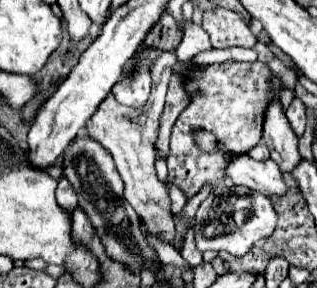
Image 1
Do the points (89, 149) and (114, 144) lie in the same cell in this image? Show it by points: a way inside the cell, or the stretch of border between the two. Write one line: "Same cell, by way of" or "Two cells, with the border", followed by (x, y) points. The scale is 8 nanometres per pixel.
Two cells, with the border (86, 129), (88, 135), (101, 144), (111, 155), (115, 168), (124, 184), (123, 196), (126, 203), (133, 207), (140, 220)

